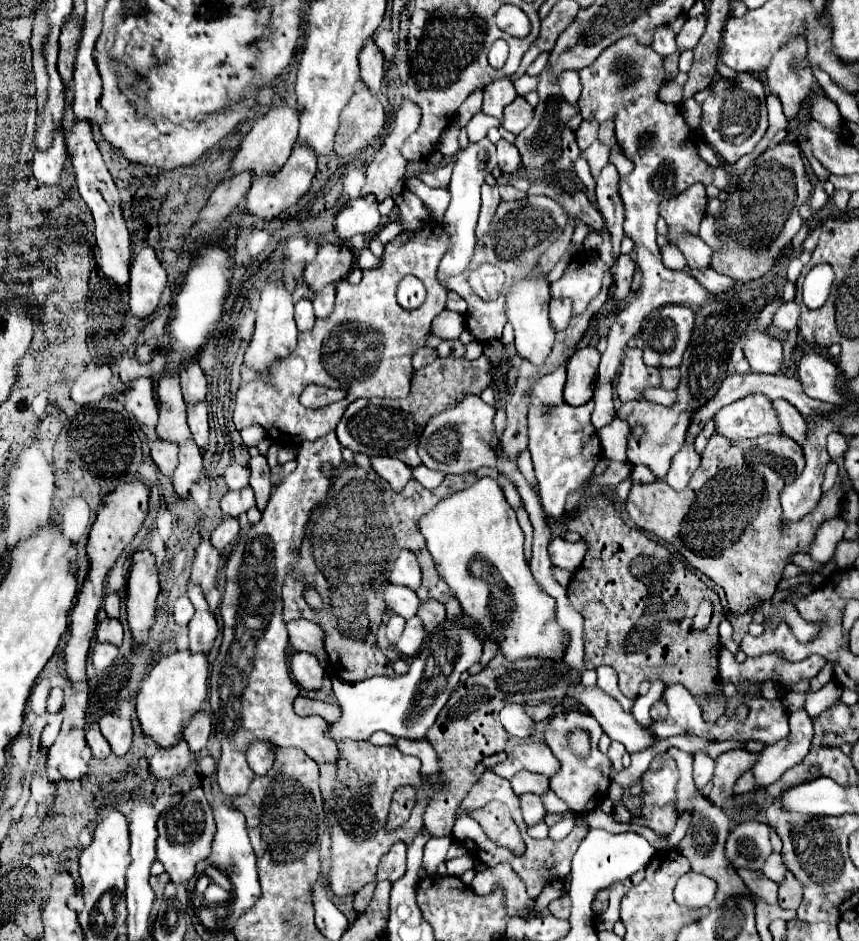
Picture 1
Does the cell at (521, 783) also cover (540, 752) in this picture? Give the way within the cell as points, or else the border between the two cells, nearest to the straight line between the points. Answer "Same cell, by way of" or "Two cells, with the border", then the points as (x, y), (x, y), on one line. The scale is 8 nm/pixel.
Two cells, with the border (509, 780), (520, 771), (534, 772), (540, 775), (545, 775), (549, 778)

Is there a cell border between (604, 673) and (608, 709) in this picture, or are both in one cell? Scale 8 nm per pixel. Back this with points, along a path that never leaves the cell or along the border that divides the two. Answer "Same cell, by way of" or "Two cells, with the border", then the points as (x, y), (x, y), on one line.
Two cells, with the border (597, 686), (604, 693), (612, 697), (613, 700), (618, 701), (621, 708), (627, 714), (632, 714)

